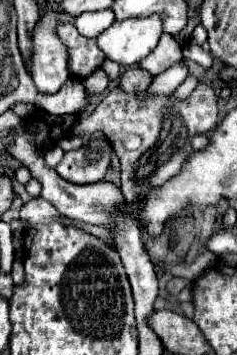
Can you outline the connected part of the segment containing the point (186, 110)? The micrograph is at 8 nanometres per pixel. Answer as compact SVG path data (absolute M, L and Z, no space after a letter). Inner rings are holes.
M199 84L185 102L175 102L169 96L139 100L135 94L111 90L105 100L85 120L79 120L73 134L105 134L121 160L121 192L129 206L139 206L151 188L165 184L181 172L181 166L193 152L193 136L207 134L219 124L217 96L213 88Z

